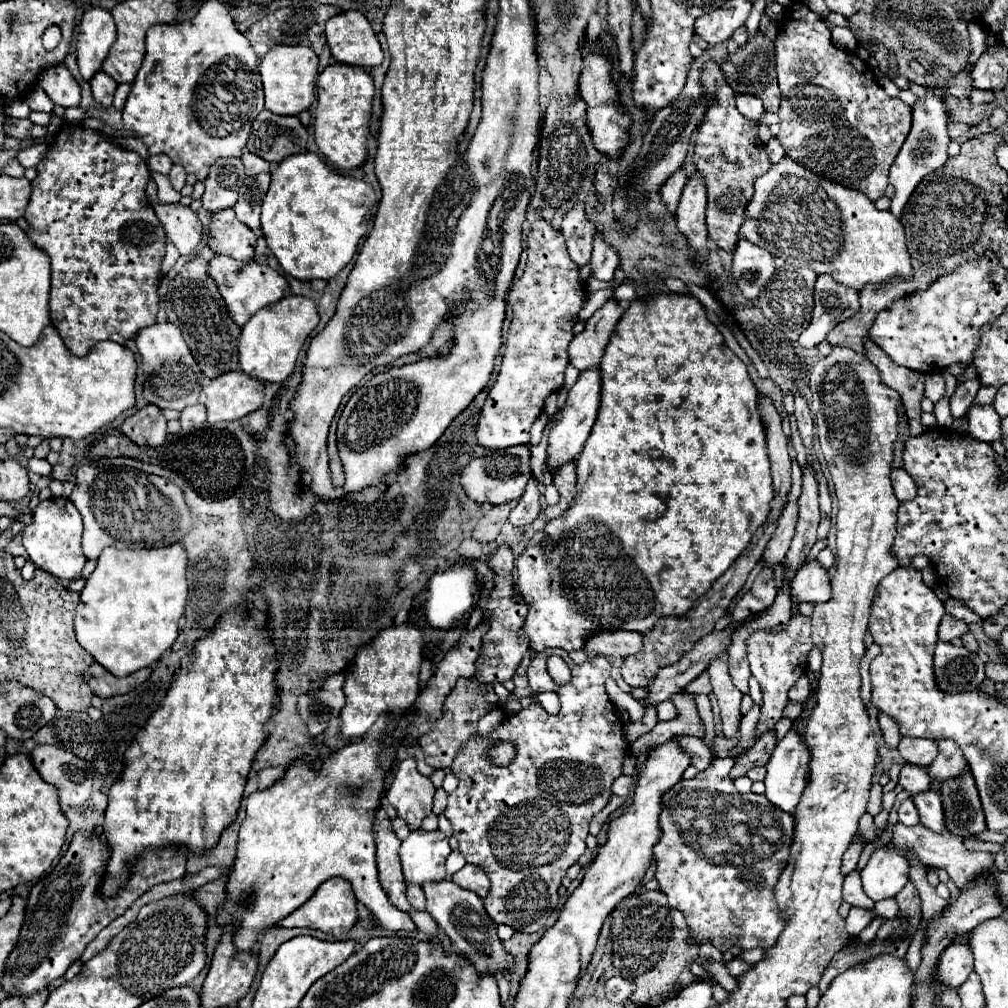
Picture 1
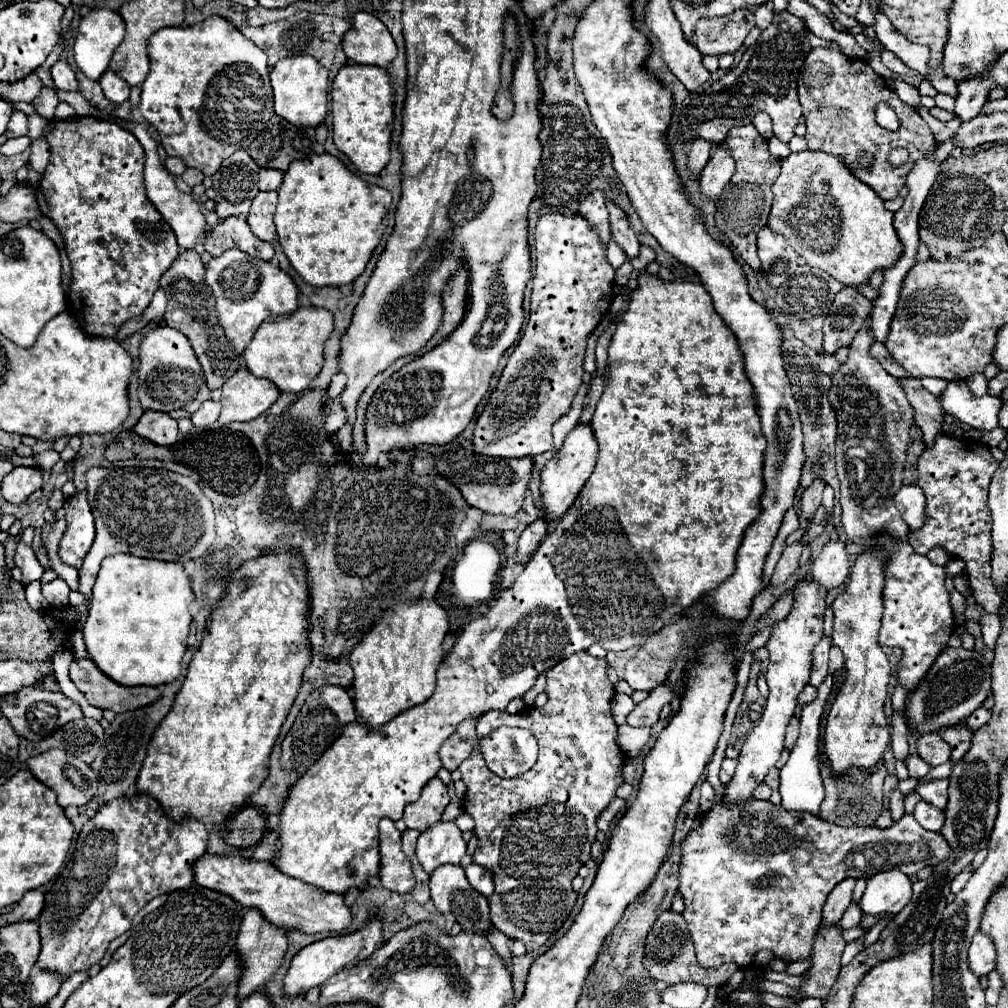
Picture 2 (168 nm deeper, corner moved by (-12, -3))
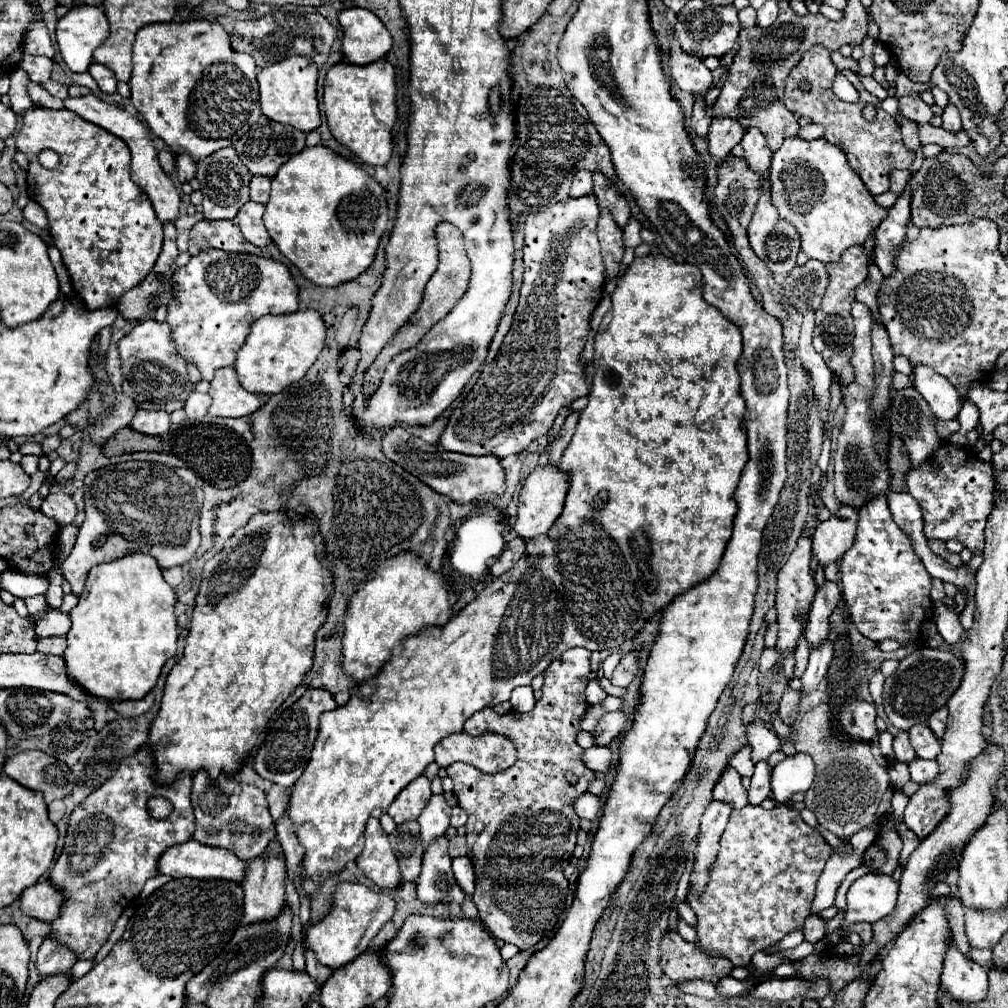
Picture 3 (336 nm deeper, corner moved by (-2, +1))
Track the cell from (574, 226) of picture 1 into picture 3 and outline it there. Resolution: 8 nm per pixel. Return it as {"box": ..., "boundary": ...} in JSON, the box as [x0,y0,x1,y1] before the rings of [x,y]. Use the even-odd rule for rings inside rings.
{"box":[571,170,593,198],"boundary":[[[581,170],[575,174],[573,178],[573,186],[571,186],[571,198],[581,198],[593,192],[593,180],[591,174],[587,170]]]}

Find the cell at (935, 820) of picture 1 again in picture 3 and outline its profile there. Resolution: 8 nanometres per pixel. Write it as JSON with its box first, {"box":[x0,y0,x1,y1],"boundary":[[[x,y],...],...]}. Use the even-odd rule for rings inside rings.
{"box":[909,760,939,784],"boundary":[[[913,760],[913,764],[909,764],[909,772],[911,772],[911,780],[915,784],[931,784],[937,780],[939,776],[939,764],[937,760]]]}

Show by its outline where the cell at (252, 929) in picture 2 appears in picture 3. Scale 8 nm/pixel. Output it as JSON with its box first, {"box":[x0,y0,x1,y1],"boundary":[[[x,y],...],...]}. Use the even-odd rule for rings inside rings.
{"box":[241,842,285,926],"boundary":[[[271,842],[267,854],[261,856],[261,858],[251,860],[249,866],[247,866],[247,878],[241,884],[243,892],[245,892],[245,898],[243,898],[243,918],[241,918],[243,926],[255,924],[255,922],[273,920],[275,916],[279,916],[283,912],[281,908],[285,908],[285,886],[283,886],[285,862],[279,856],[279,852],[281,852],[281,846],[277,842]]]}

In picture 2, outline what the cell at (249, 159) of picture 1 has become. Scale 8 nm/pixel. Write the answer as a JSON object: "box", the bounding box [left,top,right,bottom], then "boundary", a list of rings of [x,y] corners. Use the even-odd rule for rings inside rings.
{"box":[259,170,283,190],"boundary":[[[261,170],[259,172],[259,190],[277,190],[279,184],[283,180],[283,172],[275,172],[275,170]]]}

